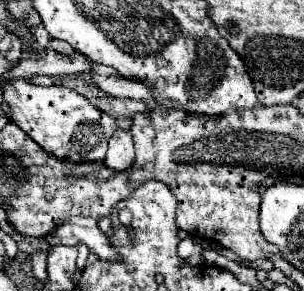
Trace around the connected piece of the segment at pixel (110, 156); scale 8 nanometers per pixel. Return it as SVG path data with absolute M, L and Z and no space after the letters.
M117 129L111 135L105 161L107 161L107 167L117 171L131 167L131 163L135 161L135 151L133 151L133 135L129 129Z

